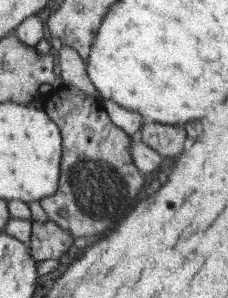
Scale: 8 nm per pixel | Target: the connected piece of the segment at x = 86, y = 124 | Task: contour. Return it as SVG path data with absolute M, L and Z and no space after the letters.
M65 84L55 88L46 97L43 111L59 127L62 135L62 155L57 193L41 199L39 201L41 207L46 211L49 220L58 222L74 237L97 236L107 231L111 225L125 219L133 211L137 203L137 193L143 187L144 174L135 167L131 159L132 137L111 123L111 118L105 112L102 102Z

